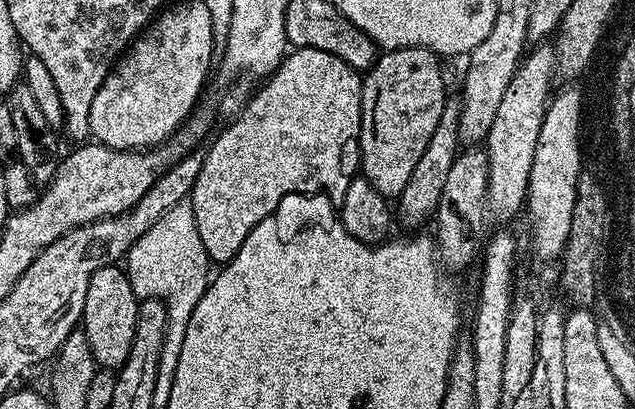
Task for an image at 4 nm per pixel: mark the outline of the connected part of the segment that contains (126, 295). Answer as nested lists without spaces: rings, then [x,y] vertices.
[[[112,264],[93,272],[89,280],[89,292],[85,292],[81,329],[89,340],[96,367],[118,368],[125,364],[133,344],[139,303],[140,299],[136,298],[133,288],[127,282],[126,269]]]

